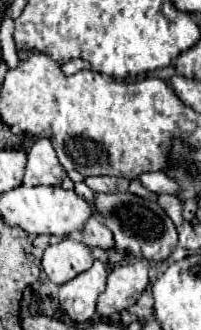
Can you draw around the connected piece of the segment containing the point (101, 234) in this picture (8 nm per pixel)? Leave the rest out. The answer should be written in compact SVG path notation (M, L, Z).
M92 217L84 231L82 231L82 243L88 247L100 247L104 251L114 247L114 239L112 239L112 231L108 231L108 227L104 227L100 217Z

